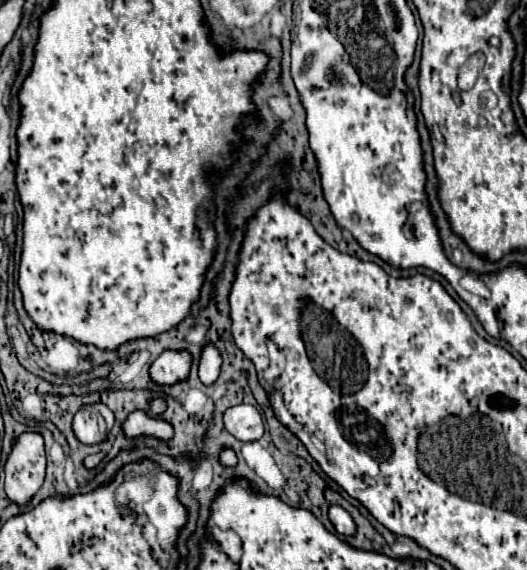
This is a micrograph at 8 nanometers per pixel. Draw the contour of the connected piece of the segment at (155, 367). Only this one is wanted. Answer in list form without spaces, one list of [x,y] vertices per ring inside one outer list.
[[[164,351],[150,365],[150,379],[158,385],[176,385],[188,379],[192,365],[192,353],[182,351]]]

